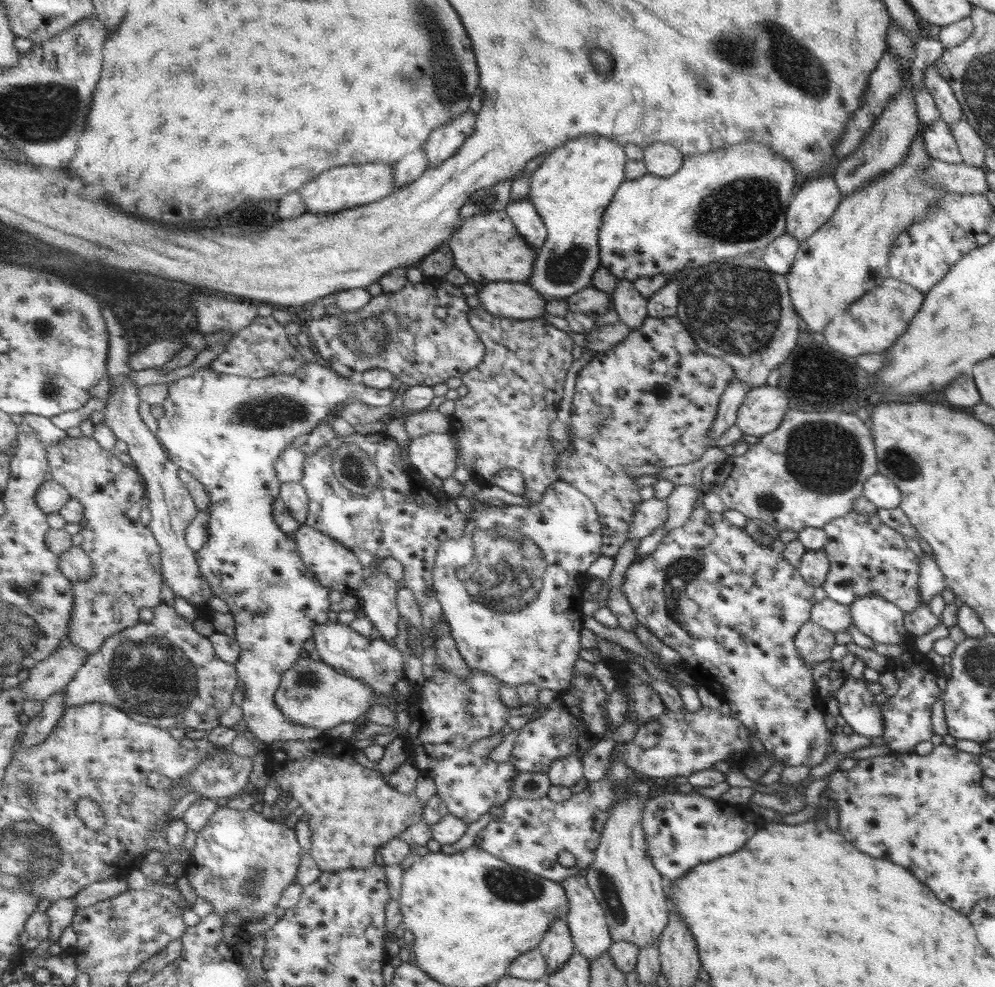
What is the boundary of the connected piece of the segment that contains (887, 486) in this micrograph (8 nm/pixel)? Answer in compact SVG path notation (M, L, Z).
M877 472L863 481L861 495L877 509L884 510L895 508L901 500L901 494L894 482Z

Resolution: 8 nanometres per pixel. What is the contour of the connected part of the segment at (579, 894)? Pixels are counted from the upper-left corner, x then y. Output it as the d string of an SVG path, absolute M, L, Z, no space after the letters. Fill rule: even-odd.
M573 875L562 882L567 888L567 898L571 900L571 910L568 914L568 923L575 941L577 952L583 953L589 962L603 956L614 944L614 938L610 933L610 924L607 922L606 910L598 901L594 890L586 877Z

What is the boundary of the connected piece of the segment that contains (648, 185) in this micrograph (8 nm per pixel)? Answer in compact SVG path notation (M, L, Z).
M743 141L738 145L731 145L729 148L722 148L710 153L699 153L696 155L686 155L682 169L674 176L659 177L647 174L639 179L626 180L623 182L611 204L607 206L606 216L603 217L602 232L599 233L599 244L602 247L602 265L607 267L611 274L620 279L634 282L638 278L645 276L669 276L687 268L697 268L703 266L711 260L719 258L733 258L753 252L753 250L764 249L774 238L785 233L786 208L793 198L794 190L799 181L793 168L787 165L781 156L775 156L767 146L759 146L759 142Z

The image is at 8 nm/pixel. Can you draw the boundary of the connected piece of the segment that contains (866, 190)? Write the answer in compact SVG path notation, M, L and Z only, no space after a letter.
M921 132L915 134L903 159L904 162L895 166L890 174L875 178L875 180L867 182L865 186L841 197L837 208L828 218L828 221L798 244L797 253L795 253L795 258L789 266L785 280L789 290L791 307L805 322L809 334L821 332L833 316L843 313L853 301L875 286L879 286L879 283L887 277L887 255L891 241L911 221L917 221L925 215L927 203L929 205L937 204L937 199L945 193L937 186L933 188L927 182L921 182L920 174L928 166L928 160L933 160L923 146L923 134Z

